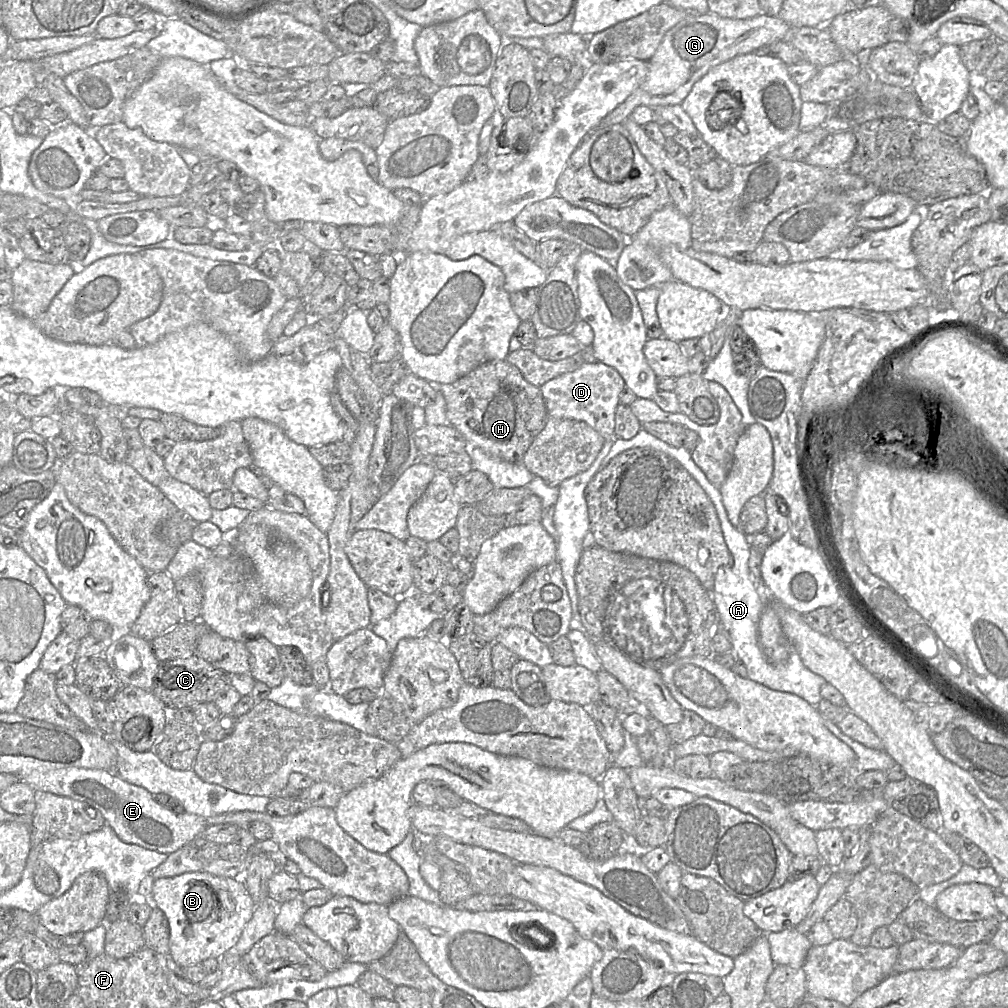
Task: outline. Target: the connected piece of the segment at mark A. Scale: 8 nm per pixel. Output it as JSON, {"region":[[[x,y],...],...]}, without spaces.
{"region":[[[641,429],[636,436],[631,439],[606,439],[603,447],[598,453],[597,461],[601,461],[596,474],[601,468],[605,467],[612,458],[619,453],[637,447],[649,447],[661,451],[668,456],[676,459],[691,474],[706,492],[715,506],[725,543],[733,557],[731,568],[719,570],[716,574],[714,587],[711,596],[718,614],[718,622],[727,631],[732,644],[732,650],[737,654],[739,660],[747,669],[747,678],[760,683],[772,690],[788,692],[799,696],[813,706],[817,706],[822,699],[820,695],[821,687],[827,683],[824,678],[810,671],[802,662],[796,651],[791,652],[785,662],[773,664],[767,660],[758,643],[758,624],[761,613],[767,604],[763,590],[759,587],[756,580],[751,576],[748,569],[748,559],[750,555],[750,545],[747,536],[733,526],[728,519],[727,511],[724,507],[719,487],[710,483],[692,458],[692,452],[685,448],[673,447],[666,442],[658,439],[649,432]]]}

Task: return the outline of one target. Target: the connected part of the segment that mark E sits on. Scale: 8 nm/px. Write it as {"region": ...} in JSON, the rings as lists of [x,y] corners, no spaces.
{"region":[[[78,767],[53,770],[35,770],[28,775],[17,777],[34,791],[51,792],[88,804],[98,810],[118,838],[127,844],[169,855],[181,849],[208,826],[206,818],[182,813],[175,814],[156,803],[152,794],[144,788],[122,780],[115,772],[92,770]]]}

